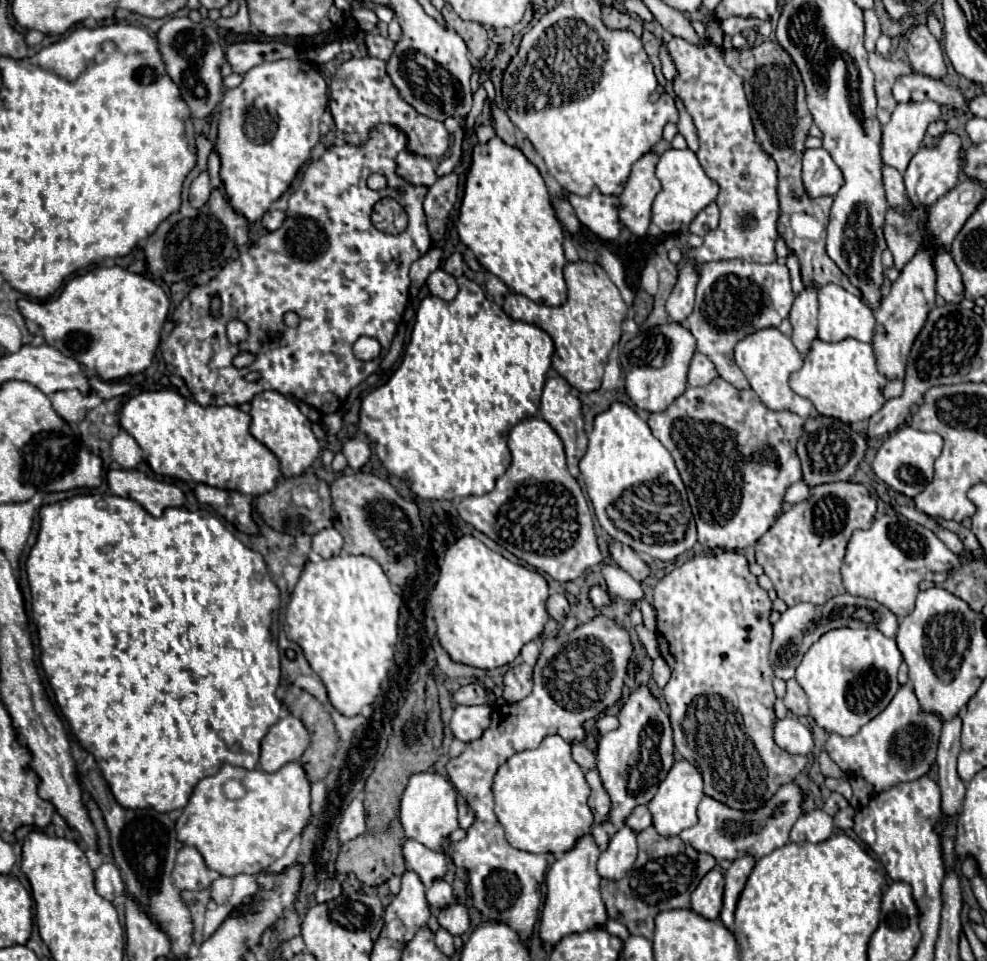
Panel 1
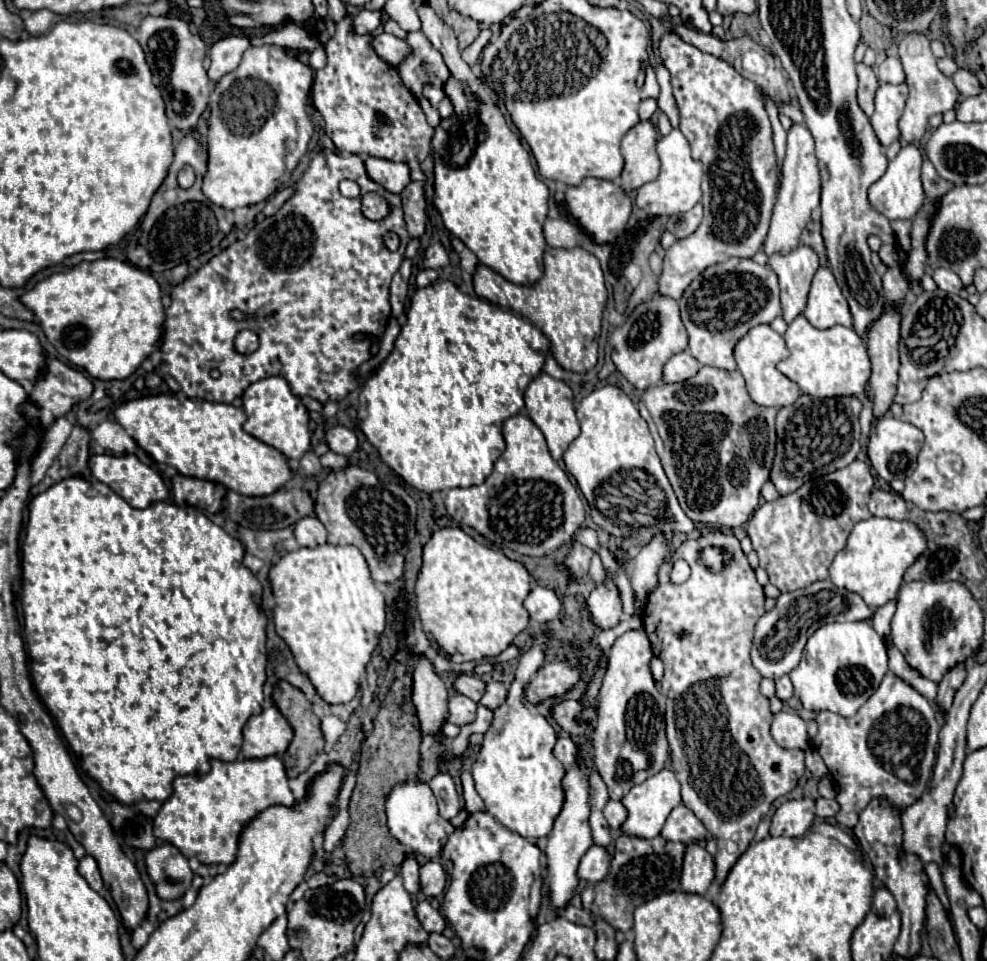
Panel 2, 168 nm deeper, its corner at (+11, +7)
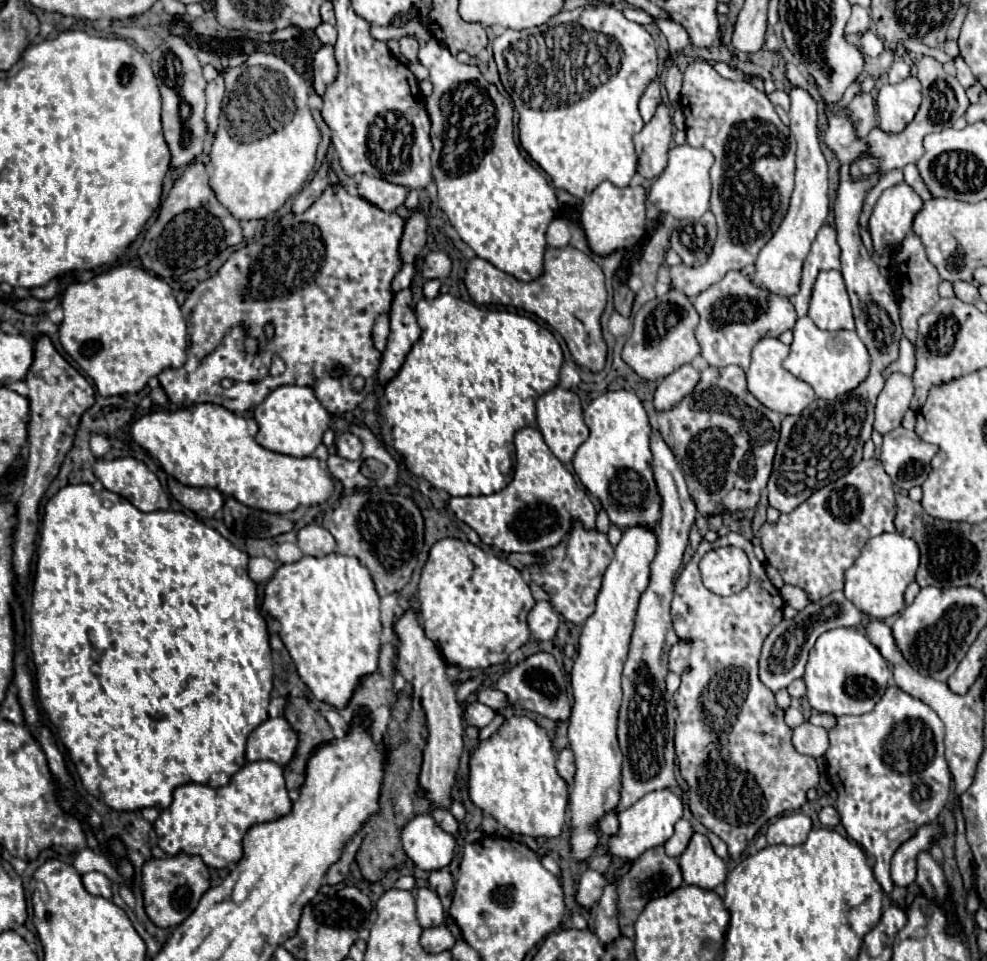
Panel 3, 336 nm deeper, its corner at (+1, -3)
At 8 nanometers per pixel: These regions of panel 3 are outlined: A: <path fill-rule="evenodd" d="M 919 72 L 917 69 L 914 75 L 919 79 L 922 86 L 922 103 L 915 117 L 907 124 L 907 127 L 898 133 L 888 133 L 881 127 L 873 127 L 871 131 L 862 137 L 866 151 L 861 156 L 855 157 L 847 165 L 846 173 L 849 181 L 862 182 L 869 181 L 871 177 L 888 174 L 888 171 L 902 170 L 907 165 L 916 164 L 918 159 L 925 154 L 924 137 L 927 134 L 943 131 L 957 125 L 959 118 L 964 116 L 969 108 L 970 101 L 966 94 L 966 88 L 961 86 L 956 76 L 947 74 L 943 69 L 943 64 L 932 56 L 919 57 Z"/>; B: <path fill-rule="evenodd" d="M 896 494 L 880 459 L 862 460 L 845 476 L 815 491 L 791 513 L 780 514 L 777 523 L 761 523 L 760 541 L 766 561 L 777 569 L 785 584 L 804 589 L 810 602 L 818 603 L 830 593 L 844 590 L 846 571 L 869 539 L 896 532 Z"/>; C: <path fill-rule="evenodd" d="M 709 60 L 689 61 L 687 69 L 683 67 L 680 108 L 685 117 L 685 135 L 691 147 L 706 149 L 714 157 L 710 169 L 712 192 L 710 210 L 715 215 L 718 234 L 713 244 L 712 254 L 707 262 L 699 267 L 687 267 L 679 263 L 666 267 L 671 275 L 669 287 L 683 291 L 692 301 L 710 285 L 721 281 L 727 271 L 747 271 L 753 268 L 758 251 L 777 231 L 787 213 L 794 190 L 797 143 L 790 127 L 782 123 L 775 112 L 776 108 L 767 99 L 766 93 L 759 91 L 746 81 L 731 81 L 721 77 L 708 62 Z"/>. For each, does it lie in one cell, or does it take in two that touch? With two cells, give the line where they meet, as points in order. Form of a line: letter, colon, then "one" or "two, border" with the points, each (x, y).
A: one
B: one
C: one

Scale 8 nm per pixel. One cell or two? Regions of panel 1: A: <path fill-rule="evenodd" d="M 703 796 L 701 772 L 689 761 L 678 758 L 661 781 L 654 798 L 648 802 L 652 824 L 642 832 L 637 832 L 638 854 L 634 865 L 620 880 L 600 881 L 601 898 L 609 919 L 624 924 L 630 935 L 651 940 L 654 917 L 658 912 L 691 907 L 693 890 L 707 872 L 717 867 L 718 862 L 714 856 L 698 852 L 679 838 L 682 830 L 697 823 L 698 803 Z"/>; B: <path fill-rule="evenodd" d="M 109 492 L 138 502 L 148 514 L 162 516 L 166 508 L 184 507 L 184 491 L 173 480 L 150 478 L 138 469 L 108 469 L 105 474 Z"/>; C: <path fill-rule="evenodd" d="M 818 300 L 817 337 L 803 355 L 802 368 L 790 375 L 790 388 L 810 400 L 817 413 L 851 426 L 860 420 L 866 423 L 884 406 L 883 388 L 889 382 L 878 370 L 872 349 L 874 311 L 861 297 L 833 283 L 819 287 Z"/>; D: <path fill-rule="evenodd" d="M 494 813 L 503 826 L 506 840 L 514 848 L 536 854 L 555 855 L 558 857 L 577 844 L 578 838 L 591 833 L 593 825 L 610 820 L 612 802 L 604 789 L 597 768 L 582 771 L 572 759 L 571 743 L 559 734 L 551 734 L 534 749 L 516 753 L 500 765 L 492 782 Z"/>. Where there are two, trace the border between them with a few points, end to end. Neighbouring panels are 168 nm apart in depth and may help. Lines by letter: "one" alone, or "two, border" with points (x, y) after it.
A: two, border (651, 827), (661, 835), (678, 835)
B: one
C: two, border (816, 337), (825, 341), (838, 341), (846, 337), (854, 337), (870, 343)
D: two, border (584, 771), (584, 779), (590, 790), (587, 804), (591, 810), (593, 824)

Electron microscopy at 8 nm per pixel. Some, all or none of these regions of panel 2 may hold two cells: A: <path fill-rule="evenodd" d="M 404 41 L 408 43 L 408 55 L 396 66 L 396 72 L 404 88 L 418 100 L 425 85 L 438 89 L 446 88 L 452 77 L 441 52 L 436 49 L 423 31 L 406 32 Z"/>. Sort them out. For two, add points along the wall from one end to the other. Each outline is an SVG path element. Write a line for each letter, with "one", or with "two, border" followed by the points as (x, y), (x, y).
A: one

